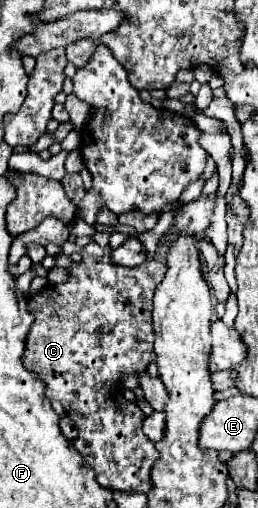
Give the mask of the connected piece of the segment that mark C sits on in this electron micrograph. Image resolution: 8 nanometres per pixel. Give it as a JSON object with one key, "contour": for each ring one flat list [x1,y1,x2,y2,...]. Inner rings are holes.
{"contour":[[96,242,82,250,82,262,70,266,70,280,64,284,46,284,36,296,28,298,34,324,26,336,24,366,38,374,46,384,46,398,58,400,66,416,72,418,78,438,72,446,94,468,96,480,108,490,138,490,150,492,150,468,158,458,158,450,142,432,145,415,140,410,130,410,130,402,122,400,120,376,146,370,148,362,156,360,154,330,152,330,152,296,164,276,166,266,158,260,144,262,136,268,114,266,110,248,100,248]]}

